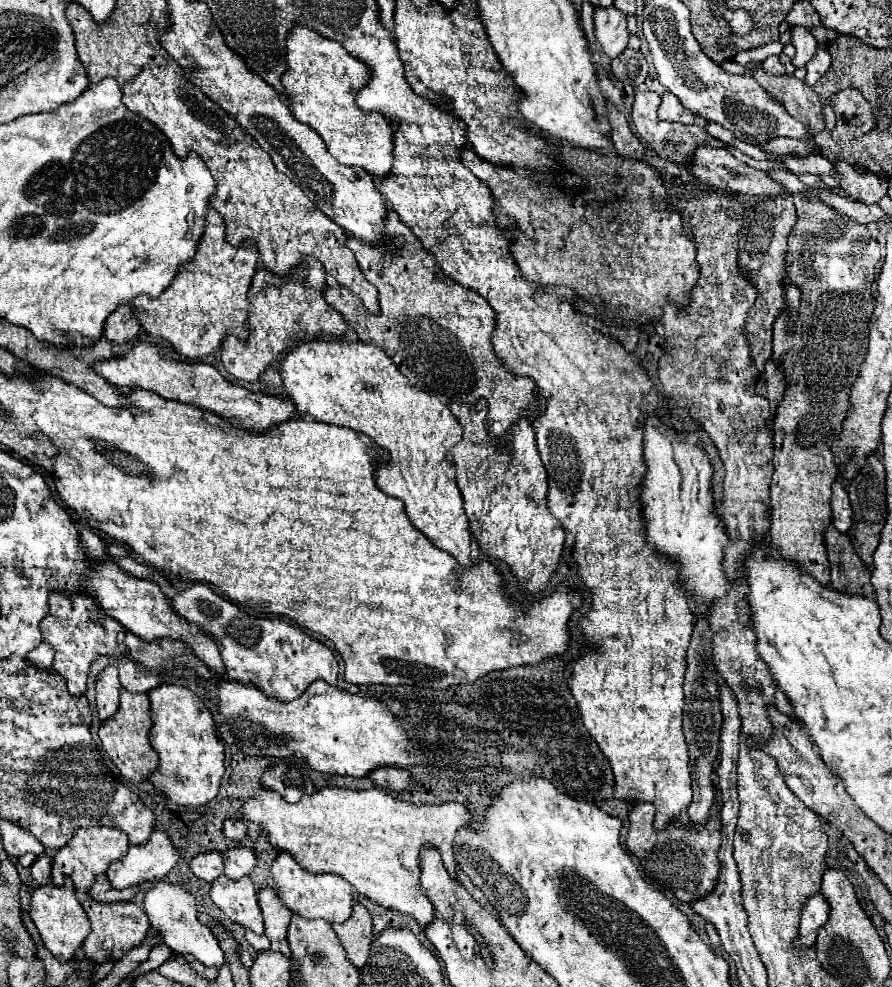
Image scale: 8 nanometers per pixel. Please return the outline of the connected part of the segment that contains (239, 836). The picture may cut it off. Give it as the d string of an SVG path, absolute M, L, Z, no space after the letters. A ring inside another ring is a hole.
M226 821L222 833L230 841L242 841L246 837L246 825L242 821Z

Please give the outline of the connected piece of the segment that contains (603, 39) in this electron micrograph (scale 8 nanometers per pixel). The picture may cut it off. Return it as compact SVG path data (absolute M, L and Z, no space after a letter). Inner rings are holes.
M594 7L594 25L596 41L602 45L602 51L614 59L628 47L628 29L626 15L616 7Z

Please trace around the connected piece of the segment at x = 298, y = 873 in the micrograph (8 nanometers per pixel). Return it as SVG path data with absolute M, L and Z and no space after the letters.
M280 853L272 865L272 877L278 887L278 897L282 903L302 919L324 919L328 923L344 923L350 919L352 913L352 887L338 875L322 873L314 875L304 871L300 865L294 863L292 855Z

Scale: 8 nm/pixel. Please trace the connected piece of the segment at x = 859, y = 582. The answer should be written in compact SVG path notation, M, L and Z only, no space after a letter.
M832 525L824 531L824 547L830 561L830 585L842 593L874 595L870 585L870 571L854 551L852 541L846 533L836 531Z

